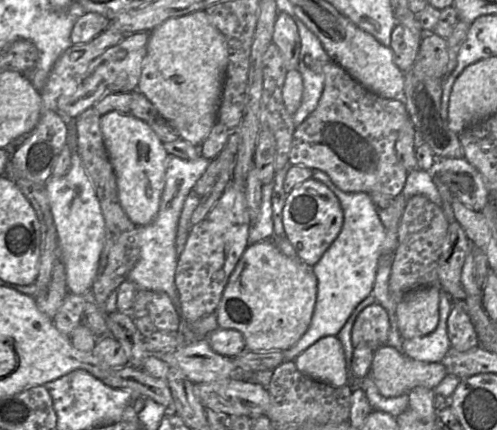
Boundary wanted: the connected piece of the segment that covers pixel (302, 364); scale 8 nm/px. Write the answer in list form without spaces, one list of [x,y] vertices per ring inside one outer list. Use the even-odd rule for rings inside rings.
[[[325,336],[300,353],[295,359],[303,374],[335,387],[348,384],[343,346],[337,336]]]

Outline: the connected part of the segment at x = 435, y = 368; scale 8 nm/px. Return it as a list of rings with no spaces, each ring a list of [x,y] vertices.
[[[388,345],[375,350],[370,370],[370,377],[384,397],[408,394],[413,388],[418,386],[434,389],[447,374],[447,370],[441,362],[415,360]]]

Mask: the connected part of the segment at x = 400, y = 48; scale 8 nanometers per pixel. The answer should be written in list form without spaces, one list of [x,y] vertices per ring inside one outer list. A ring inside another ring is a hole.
[[[397,23],[393,28],[390,49],[393,52],[394,62],[401,71],[411,69],[418,54],[420,41],[420,37],[401,23]]]

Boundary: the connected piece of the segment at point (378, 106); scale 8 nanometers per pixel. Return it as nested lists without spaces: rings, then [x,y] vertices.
[[[306,56],[304,61],[315,72],[323,73],[324,87],[315,110],[293,133],[289,164],[325,172],[344,192],[378,192],[391,197],[401,194],[409,173],[398,160],[395,145],[401,128],[410,118],[404,101],[386,99],[369,91],[332,59],[321,62]]]

